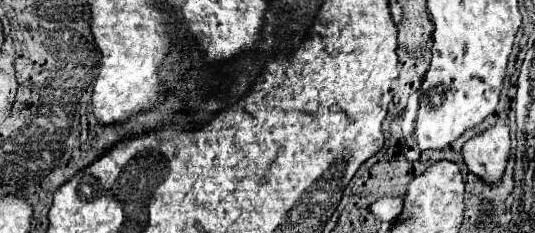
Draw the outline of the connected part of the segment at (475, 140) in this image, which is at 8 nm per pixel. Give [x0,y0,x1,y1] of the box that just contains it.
[463,121,509,183]

